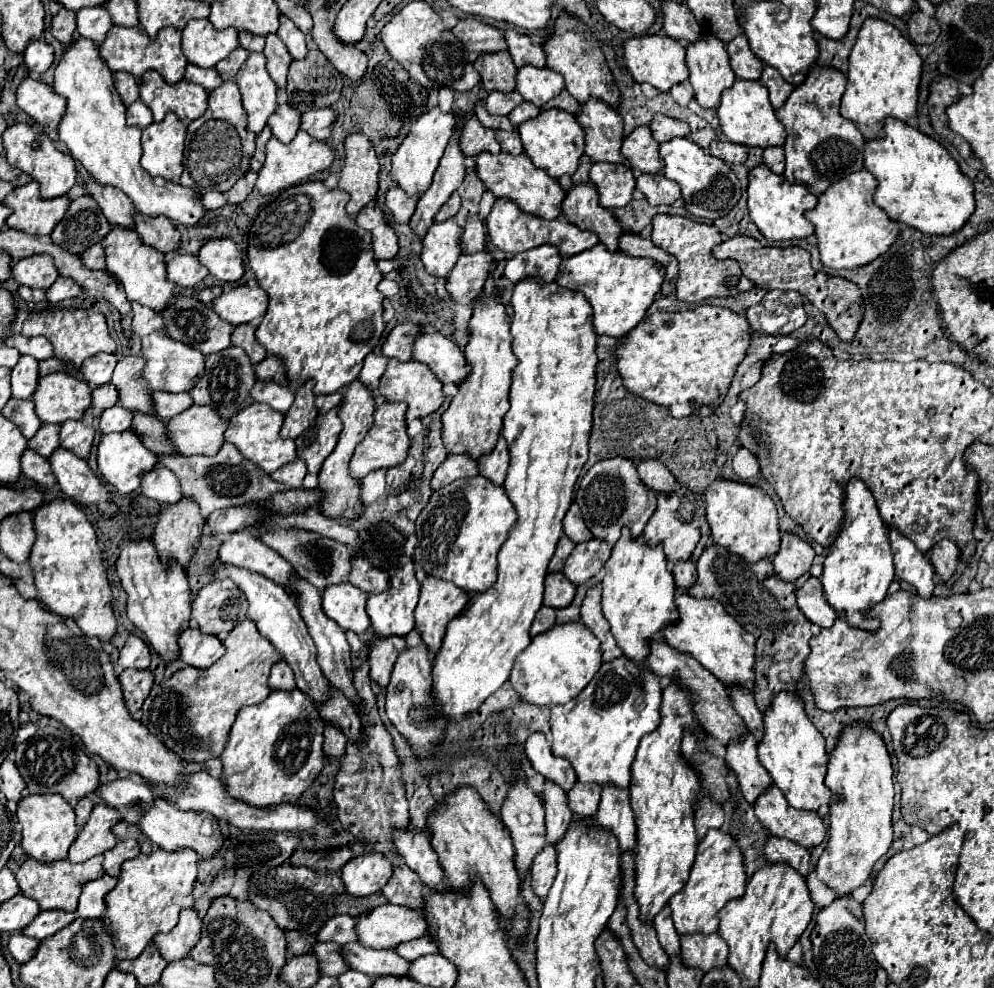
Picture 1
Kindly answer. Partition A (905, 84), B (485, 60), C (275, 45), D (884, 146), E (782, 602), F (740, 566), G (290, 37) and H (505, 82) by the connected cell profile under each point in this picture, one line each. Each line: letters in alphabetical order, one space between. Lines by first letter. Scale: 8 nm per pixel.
A
B H
C
D
E F
G

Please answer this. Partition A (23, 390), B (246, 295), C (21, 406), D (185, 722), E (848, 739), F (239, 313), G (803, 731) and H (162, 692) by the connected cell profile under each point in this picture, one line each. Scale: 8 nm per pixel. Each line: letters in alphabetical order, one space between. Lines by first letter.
A
B F
C
D H
E
G

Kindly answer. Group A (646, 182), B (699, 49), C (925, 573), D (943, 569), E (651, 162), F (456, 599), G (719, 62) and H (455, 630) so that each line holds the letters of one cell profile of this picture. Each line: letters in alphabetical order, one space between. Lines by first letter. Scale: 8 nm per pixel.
A
B G
C
D
E
F
H

